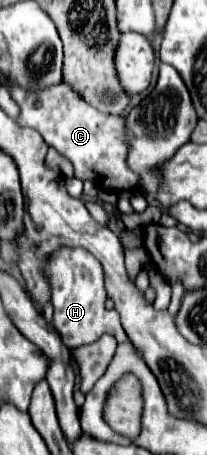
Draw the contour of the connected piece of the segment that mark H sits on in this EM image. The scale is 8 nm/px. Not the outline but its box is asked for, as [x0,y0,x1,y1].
[45,248,127,348]

